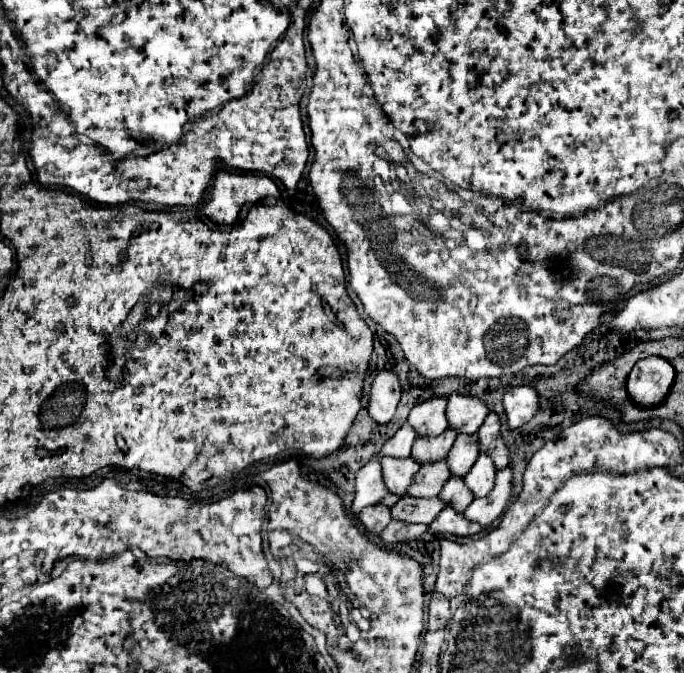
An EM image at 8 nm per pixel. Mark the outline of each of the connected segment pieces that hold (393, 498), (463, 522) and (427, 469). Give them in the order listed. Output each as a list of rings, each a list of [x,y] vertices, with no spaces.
[[[374,458],[370,460],[366,466],[362,466],[356,474],[356,498],[352,504],[352,512],[358,514],[364,506],[372,506],[372,504],[386,504],[386,506],[394,506],[402,496],[392,494],[384,480],[382,480],[382,468],[380,468],[380,460]]]
[[[446,506],[440,512],[440,518],[430,524],[432,534],[456,534],[456,536],[472,536],[482,528],[478,522],[470,522],[462,512],[456,512],[452,506]]]
[[[446,460],[432,462],[432,464],[422,464],[418,474],[414,476],[412,484],[408,486],[408,496],[414,498],[434,498],[440,494],[442,486],[450,478],[450,468]]]

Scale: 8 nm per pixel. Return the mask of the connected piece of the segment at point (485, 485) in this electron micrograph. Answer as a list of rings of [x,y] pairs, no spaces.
[[[482,452],[474,462],[474,466],[470,468],[470,472],[464,476],[464,482],[468,482],[468,488],[474,492],[476,498],[480,498],[484,494],[490,494],[494,474],[496,474],[496,468],[492,458]]]

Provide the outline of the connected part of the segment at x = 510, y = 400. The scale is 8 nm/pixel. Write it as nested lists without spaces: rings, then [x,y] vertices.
[[[518,386],[510,388],[510,392],[504,394],[504,410],[508,416],[510,428],[520,428],[522,424],[530,422],[532,416],[538,412],[538,392],[532,386]]]

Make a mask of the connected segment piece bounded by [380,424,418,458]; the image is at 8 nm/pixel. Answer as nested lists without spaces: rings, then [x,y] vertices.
[[[410,424],[400,426],[400,430],[384,444],[380,456],[394,456],[394,458],[406,458],[412,450],[412,442],[416,438],[416,430]]]

